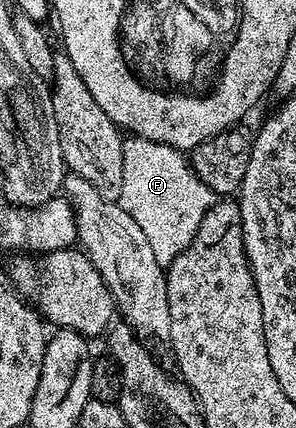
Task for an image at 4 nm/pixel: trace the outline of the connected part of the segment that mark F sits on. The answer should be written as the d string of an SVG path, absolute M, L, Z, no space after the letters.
M124 138L119 204L142 228L151 251L157 255L162 251L168 260L176 258L194 240L198 224L202 224L202 216L206 216L213 201L212 190L198 180L185 151L145 138Z

